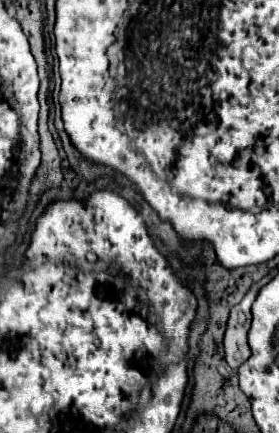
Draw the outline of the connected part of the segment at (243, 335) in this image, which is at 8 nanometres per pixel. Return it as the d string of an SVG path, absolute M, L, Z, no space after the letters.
M254 285L246 293L246 315L242 315L242 303L232 307L228 327L224 333L224 351L226 351L226 361L228 365L236 371L240 363L250 357L250 347L248 347L247 333L250 329L250 307L260 291L260 285Z

